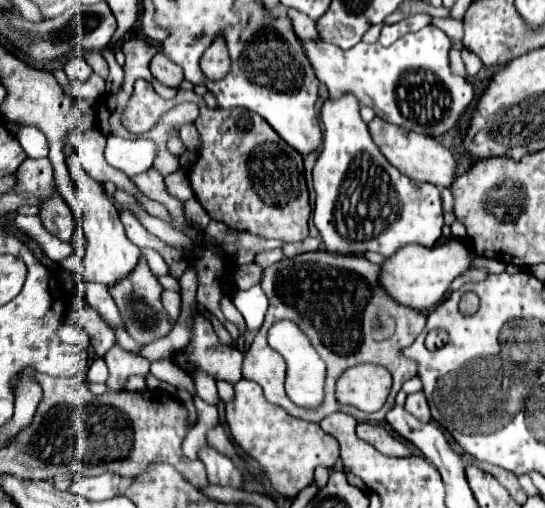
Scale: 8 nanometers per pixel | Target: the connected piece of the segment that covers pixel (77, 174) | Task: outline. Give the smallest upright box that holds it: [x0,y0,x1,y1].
[66,153,140,285]

